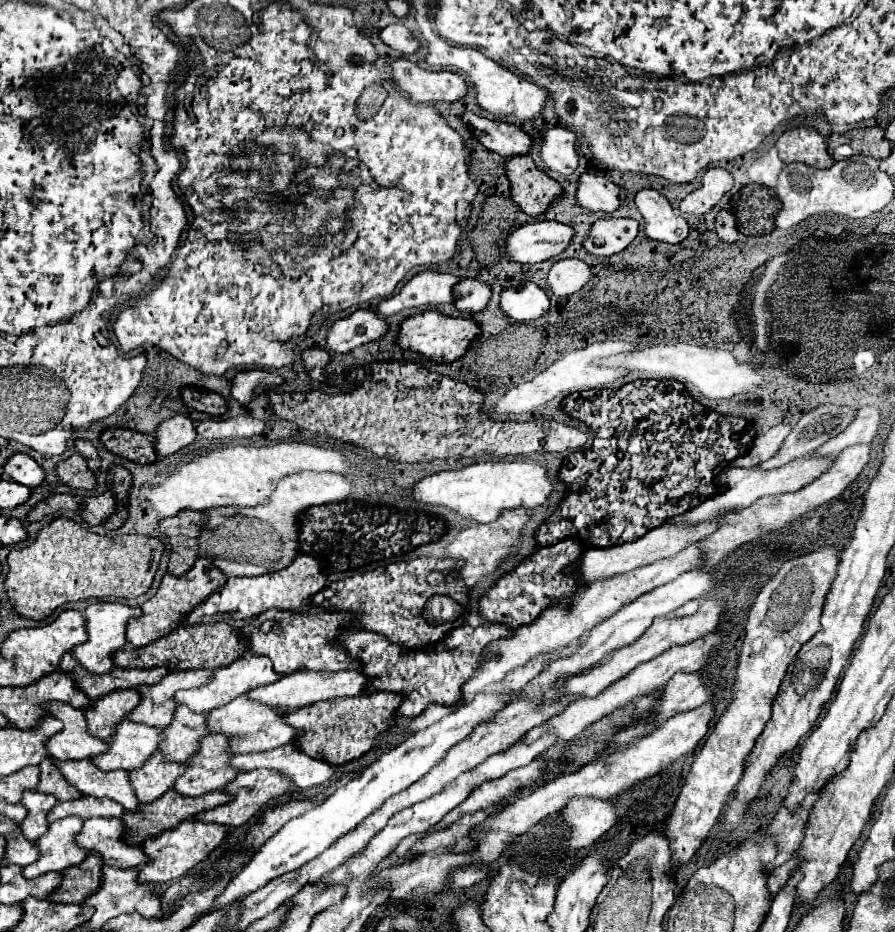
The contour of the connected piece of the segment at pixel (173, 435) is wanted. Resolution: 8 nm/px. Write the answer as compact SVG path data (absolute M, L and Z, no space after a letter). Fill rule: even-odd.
M176 415L160 423L154 435L156 435L156 453L172 455L196 441L196 427L190 417Z

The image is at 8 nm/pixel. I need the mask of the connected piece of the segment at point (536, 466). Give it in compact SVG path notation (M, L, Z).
M488 461L476 463L458 471L442 471L418 481L412 489L412 497L422 503L438 503L454 509L466 519L478 523L496 521L502 511L516 507L538 507L550 495L554 487L548 479L548 469L538 461Z

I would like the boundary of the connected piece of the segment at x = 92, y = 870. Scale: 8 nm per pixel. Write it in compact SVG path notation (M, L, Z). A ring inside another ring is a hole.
M90 853L82 865L64 871L64 881L60 889L50 895L50 901L80 905L100 885L102 867L104 867L102 857L98 857L98 853Z

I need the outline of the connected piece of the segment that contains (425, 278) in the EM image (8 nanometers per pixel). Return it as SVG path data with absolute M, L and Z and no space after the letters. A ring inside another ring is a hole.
M422 271L414 275L398 295L384 299L378 305L378 313L382 317L392 317L402 309L422 307L422 305L440 305L454 303L454 285L458 285L460 277L438 271Z

